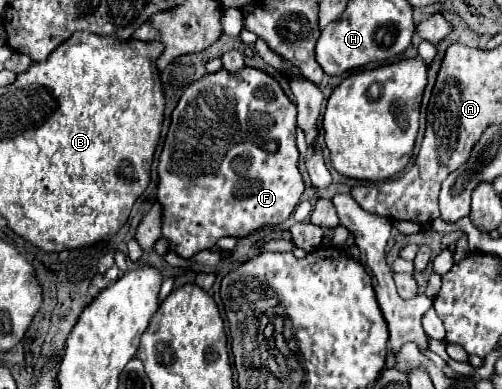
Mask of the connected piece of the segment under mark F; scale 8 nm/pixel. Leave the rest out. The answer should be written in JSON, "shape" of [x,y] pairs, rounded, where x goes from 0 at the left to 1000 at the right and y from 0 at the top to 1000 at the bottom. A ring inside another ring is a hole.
{"shape":[[[484,172],[476,188],[436,177],[373,224],[345,280],[313,429],[313,517],[329,537],[325,604],[341,620],[337,635],[345,645],[376,666],[396,645],[420,640],[444,609],[488,609],[528,578],[556,578],[584,548],[604,501],[604,460],[592,434],[596,388],[588,373],[588,301],[592,275],[564,239],[560,219],[528,183],[504,172]]]}

